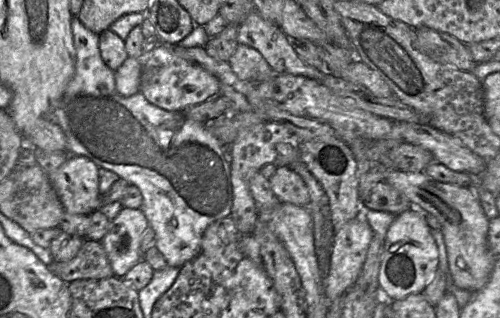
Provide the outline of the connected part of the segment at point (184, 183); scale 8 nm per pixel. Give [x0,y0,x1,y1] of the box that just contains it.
[51,16,232,268]

